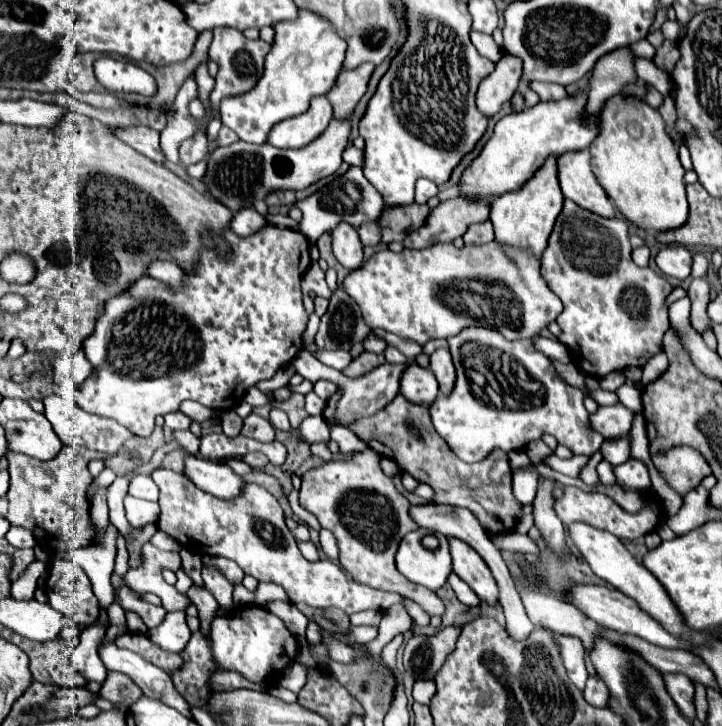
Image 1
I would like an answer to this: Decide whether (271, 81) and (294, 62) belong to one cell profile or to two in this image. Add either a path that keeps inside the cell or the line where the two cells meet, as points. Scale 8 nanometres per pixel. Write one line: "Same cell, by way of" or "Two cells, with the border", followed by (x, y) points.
Same cell, by way of (288, 77)

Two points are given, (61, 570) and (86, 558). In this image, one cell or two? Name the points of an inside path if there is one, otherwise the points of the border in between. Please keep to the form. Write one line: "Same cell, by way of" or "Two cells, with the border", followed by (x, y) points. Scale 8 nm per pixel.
Two cells, with the border (55, 558), (75, 561), (84, 569), (86, 575), (90, 578), (92, 591), (97, 597), (101, 608)

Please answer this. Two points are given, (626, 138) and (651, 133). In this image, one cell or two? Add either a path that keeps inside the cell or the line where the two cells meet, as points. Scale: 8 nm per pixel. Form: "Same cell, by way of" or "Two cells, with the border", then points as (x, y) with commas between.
Same cell, by way of (639, 141)

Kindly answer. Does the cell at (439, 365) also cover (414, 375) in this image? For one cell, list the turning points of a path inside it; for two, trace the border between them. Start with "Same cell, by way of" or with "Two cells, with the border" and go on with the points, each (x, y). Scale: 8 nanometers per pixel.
Two cells, with the border (429, 368), (430, 371), (432, 371), (433, 376), (436, 377), (436, 381), (438, 381), (440, 394)

